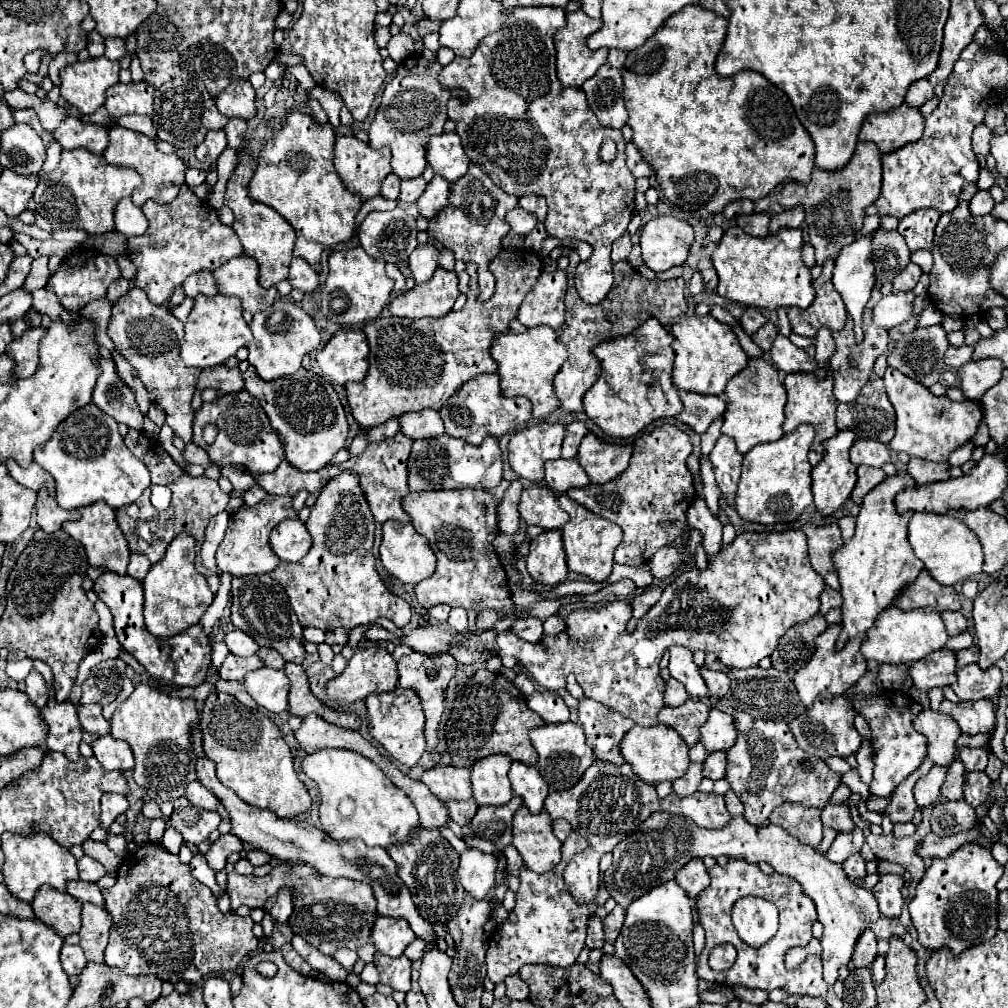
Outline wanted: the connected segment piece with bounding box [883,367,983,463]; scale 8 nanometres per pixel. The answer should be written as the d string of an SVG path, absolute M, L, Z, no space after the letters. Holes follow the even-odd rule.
M887 367L885 375L885 389L887 395L891 397L891 405L895 407L897 421L895 421L895 437L889 443L889 449L893 451L905 451L913 457L929 459L929 461L947 461L949 453L955 451L957 447L965 445L977 431L977 425L983 417L981 407L975 401L951 401L947 397L935 397L927 387L921 383L909 379L901 371ZM943 447L943 449L935 449Z

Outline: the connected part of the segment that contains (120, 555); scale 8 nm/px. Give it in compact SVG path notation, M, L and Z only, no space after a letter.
M97 501L93 505L79 509L79 519L77 521L65 521L63 531L69 533L75 541L79 541L85 547L89 565L103 567L103 569L115 571L119 575L123 575L127 571L129 547L127 547L127 541L125 541L123 533L119 531L119 525L115 521L115 511L105 501Z

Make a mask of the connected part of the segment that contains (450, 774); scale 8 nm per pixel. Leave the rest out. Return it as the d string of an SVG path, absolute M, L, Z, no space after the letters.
M437 765L429 771L425 771L421 781L443 803L471 799L469 769L459 769L453 765Z

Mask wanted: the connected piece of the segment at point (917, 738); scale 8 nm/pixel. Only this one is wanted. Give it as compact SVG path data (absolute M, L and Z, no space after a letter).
M883 689L879 697L881 699L875 701L857 697L853 701L853 707L867 719L871 727L875 771L869 791L873 791L879 797L887 797L899 783L903 783L923 763L923 759L927 757L927 739L911 727L911 719L921 711L921 707L915 701L911 701L907 695L899 691L887 691L887 689Z

